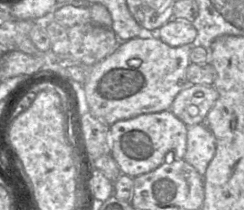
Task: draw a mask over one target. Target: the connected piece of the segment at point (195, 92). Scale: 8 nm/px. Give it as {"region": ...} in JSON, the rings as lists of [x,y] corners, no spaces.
{"region":[[[189,85],[177,94],[170,111],[187,126],[205,123],[217,99],[218,92],[213,85]]]}

